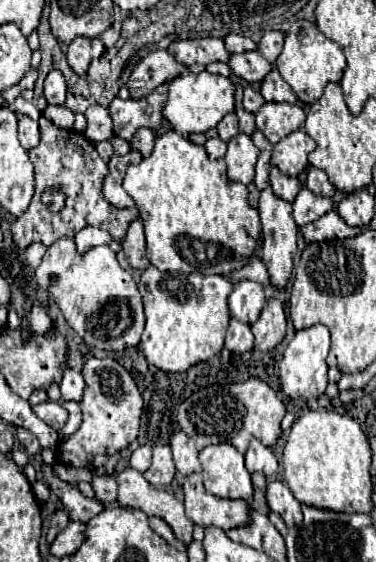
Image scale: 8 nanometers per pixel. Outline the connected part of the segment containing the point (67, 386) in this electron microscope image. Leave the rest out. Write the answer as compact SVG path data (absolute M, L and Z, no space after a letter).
M66 369L60 387L62 387L62 399L80 401L80 399L82 399L82 389L84 389L82 373L78 373L78 371L74 371L74 369Z

